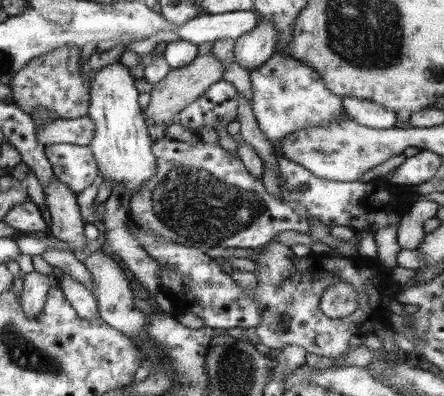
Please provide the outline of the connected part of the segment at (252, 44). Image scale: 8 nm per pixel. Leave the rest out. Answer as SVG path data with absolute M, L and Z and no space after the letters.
M261 19L251 31L235 40L235 63L249 72L261 68L275 54L277 40L278 31L273 24L268 19Z

